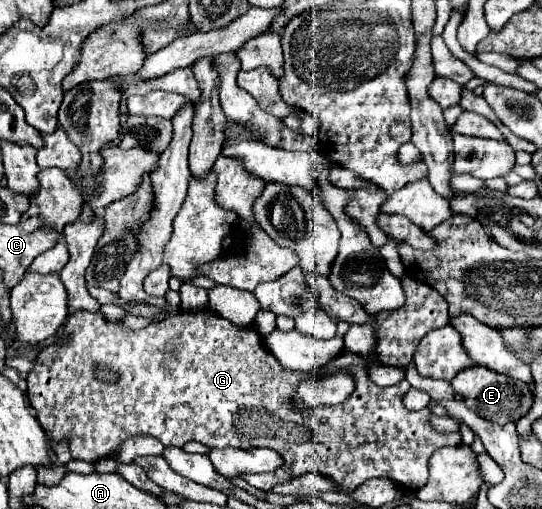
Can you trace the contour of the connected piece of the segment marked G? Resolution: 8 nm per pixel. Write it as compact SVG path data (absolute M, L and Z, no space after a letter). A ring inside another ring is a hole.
M401 275L401 285L403 285L403 291L405 291L405 303L395 309L395 311L381 311L379 315L375 315L375 337L377 337L377 345L373 349L371 355L363 357L363 355L357 355L357 353L351 353L349 349L343 349L341 355L337 355L335 359L331 359L331 365L335 365L335 369L339 367L347 367L351 369L351 373L355 375L355 383L359 383L359 387L355 389L355 395L351 395L351 399L345 399L343 403L339 405L333 405L333 407L323 407L323 409L309 409L309 407L303 407L303 403L295 403L293 395L295 395L295 387L299 381L303 381L303 375L299 371L291 371L291 369L285 369L281 367L281 363L267 351L265 343L263 343L263 337L259 335L257 327L255 325L247 325L247 327L237 327L233 325L231 321L223 319L221 315L217 315L215 311L211 309L201 309L201 311L181 311L181 313L175 313L175 315L167 315L165 319L157 319L153 321L151 325L143 327L143 329L127 329L123 325L123 321L107 321L101 311L97 313L91 313L91 311L77 311L73 313L67 323L65 323L65 331L69 333L69 341L65 345L49 345L45 349L41 349L41 353L37 355L35 359L35 365L27 377L27 397L29 397L29 403L35 411L35 417L39 421L39 425L45 429L47 437L53 441L53 443L59 443L63 439L69 439L69 447L71 447L71 455L73 459L85 459L89 463L95 463L103 457L109 457L111 453L117 451L119 443L125 441L127 437L131 435L153 435L157 437L165 447L183 447L187 441L199 441L203 445L207 445L209 449L227 449L227 447L235 447L235 449L251 449L251 447L269 447L273 451L277 451L279 455L283 455L285 463L281 469L273 471L273 473L259 473L259 475L241 475L251 487L255 489L261 489L261 491L271 491L275 485L279 483L285 483L285 481L291 481L295 477L301 477L309 471L317 471L321 475L325 475L327 479L331 479L337 487L341 487L343 491L355 491L359 485L363 485L367 479L389 479L405 489L419 489L421 485L427 483L427 461L429 457L439 449L439 447L447 447L447 445L459 445L461 443L461 433L439 433L433 429L431 425L431 409L425 407L421 411L409 411L405 405L403 405L403 395L409 391L409 383L407 381L401 381L393 387L377 387L371 379L369 379L369 373L367 369L355 369L355 367L349 367L349 365L367 365L367 361L377 361L381 365L387 365L387 367L405 367L411 359L413 359L413 353L415 353L415 347L419 345L419 337L423 337L427 331L433 331L433 329L439 329L443 325L449 323L449 313L447 313L447 301L431 287L427 287L425 283L409 277L409 275ZM95 367L105 367L105 369L113 369L115 373L119 373L119 381L115 383L103 383L103 381L97 381L93 377L93 369Z

